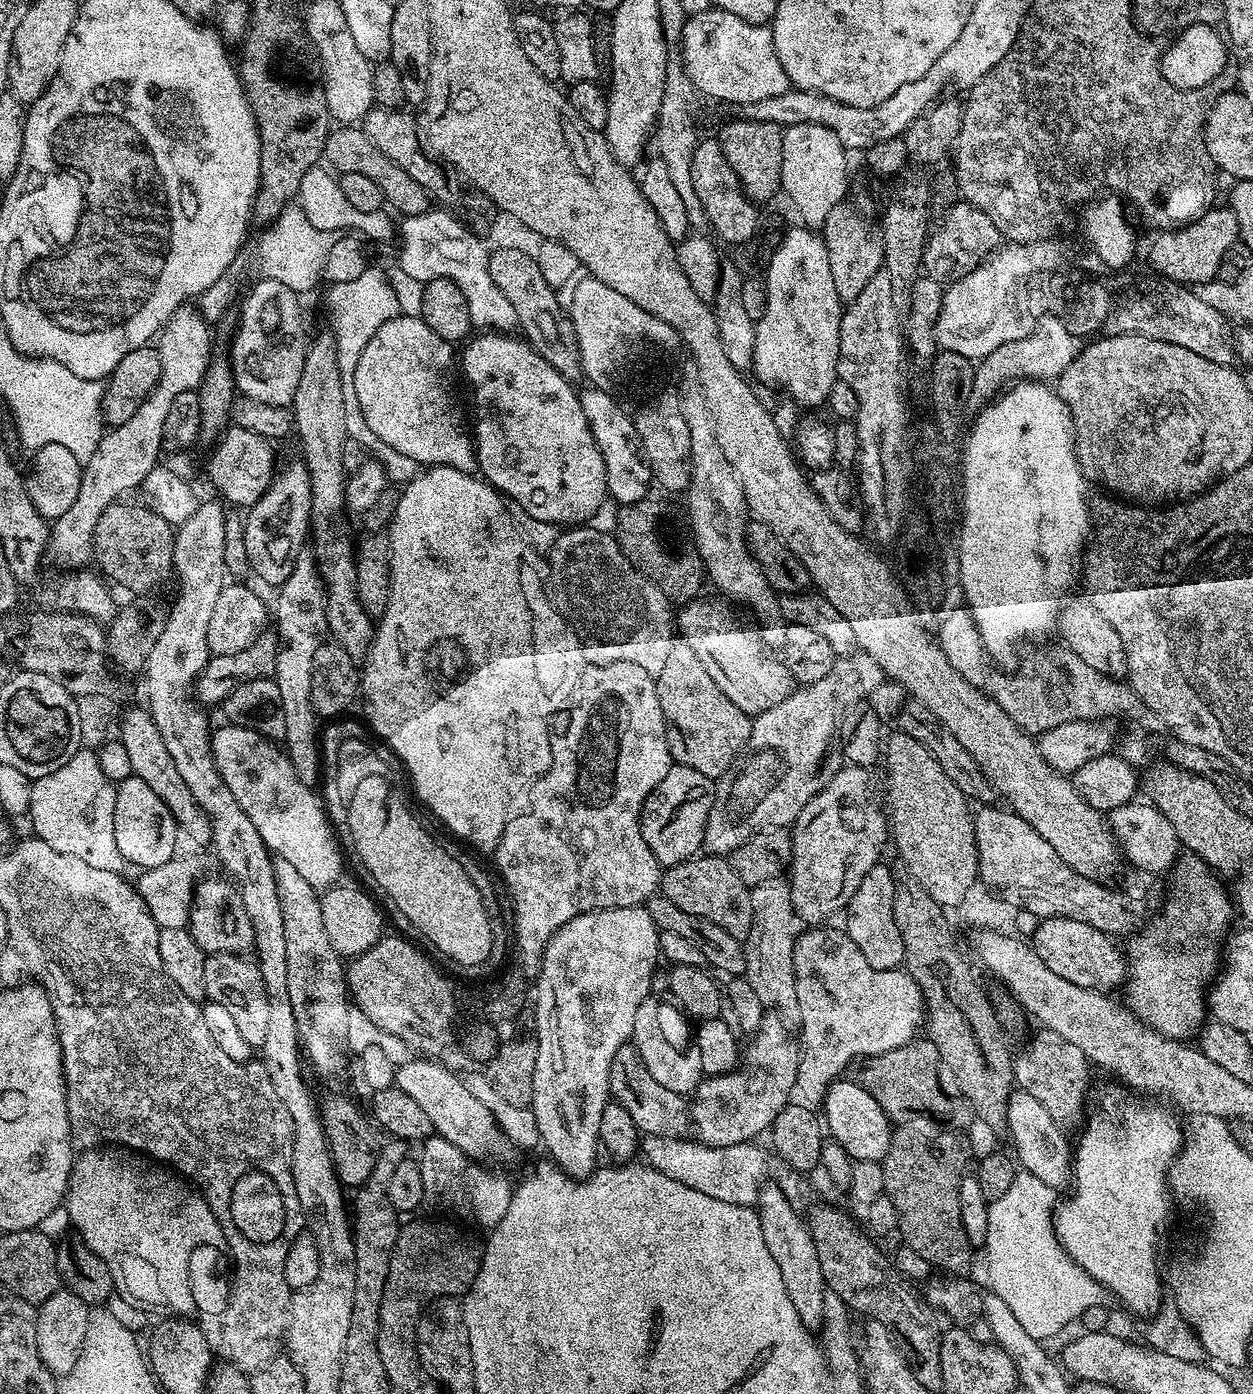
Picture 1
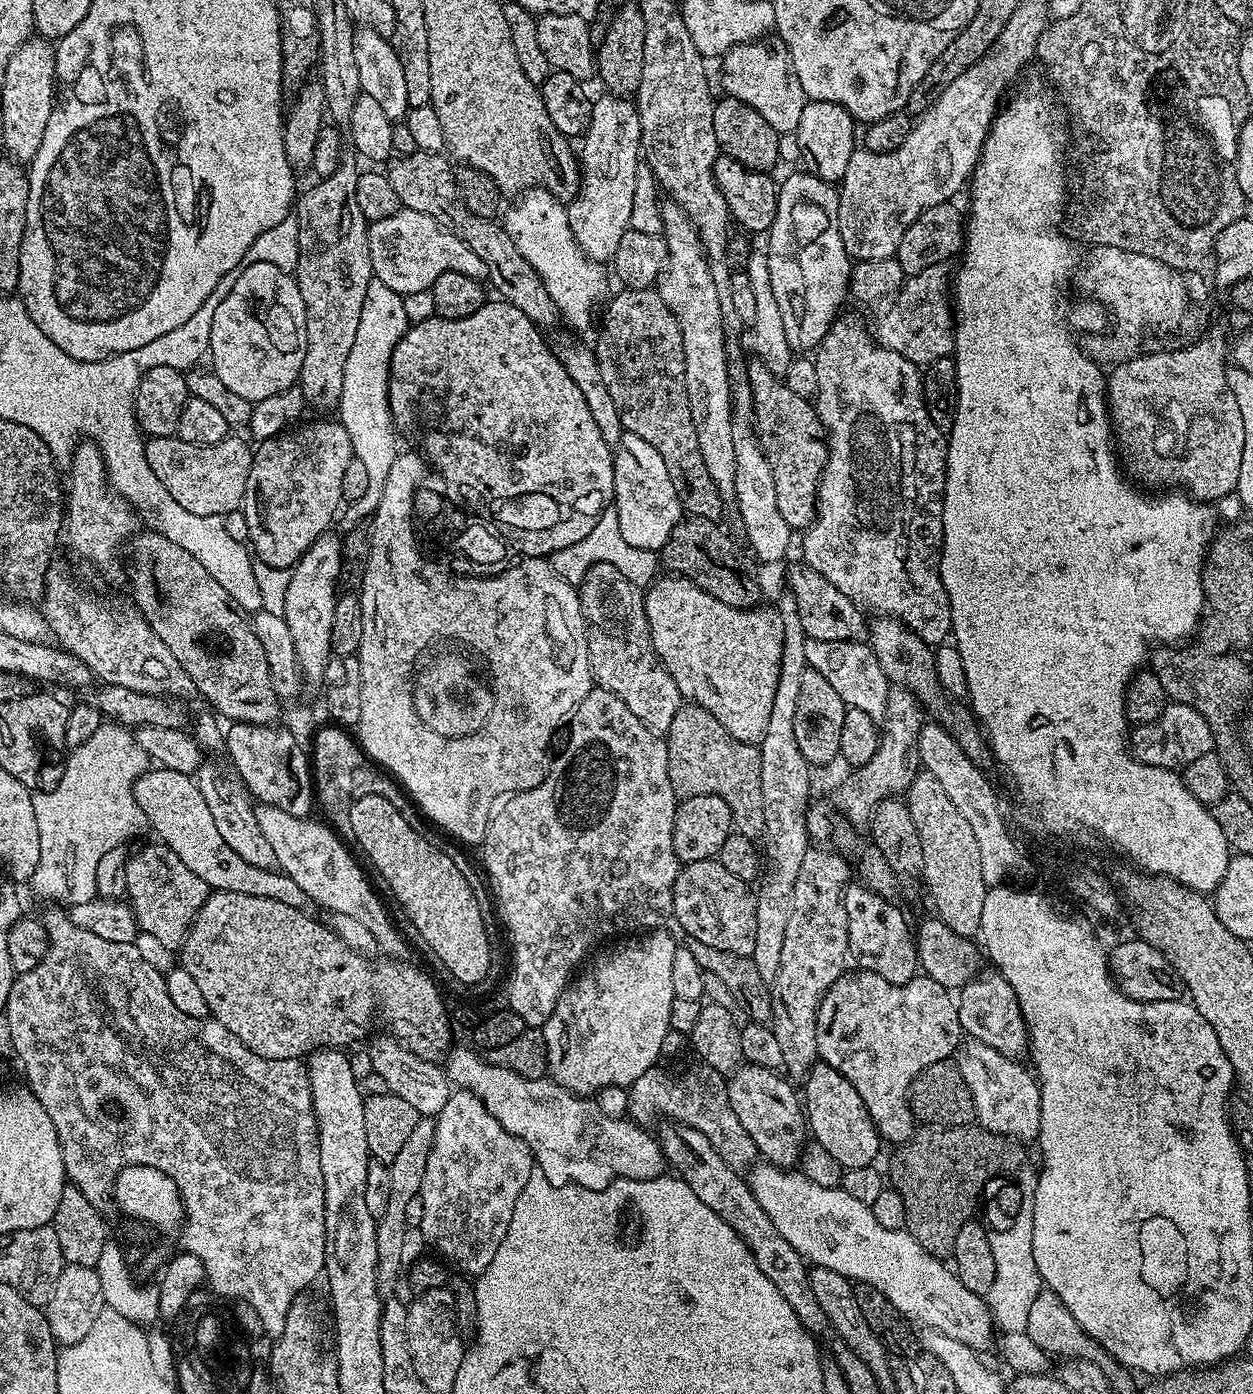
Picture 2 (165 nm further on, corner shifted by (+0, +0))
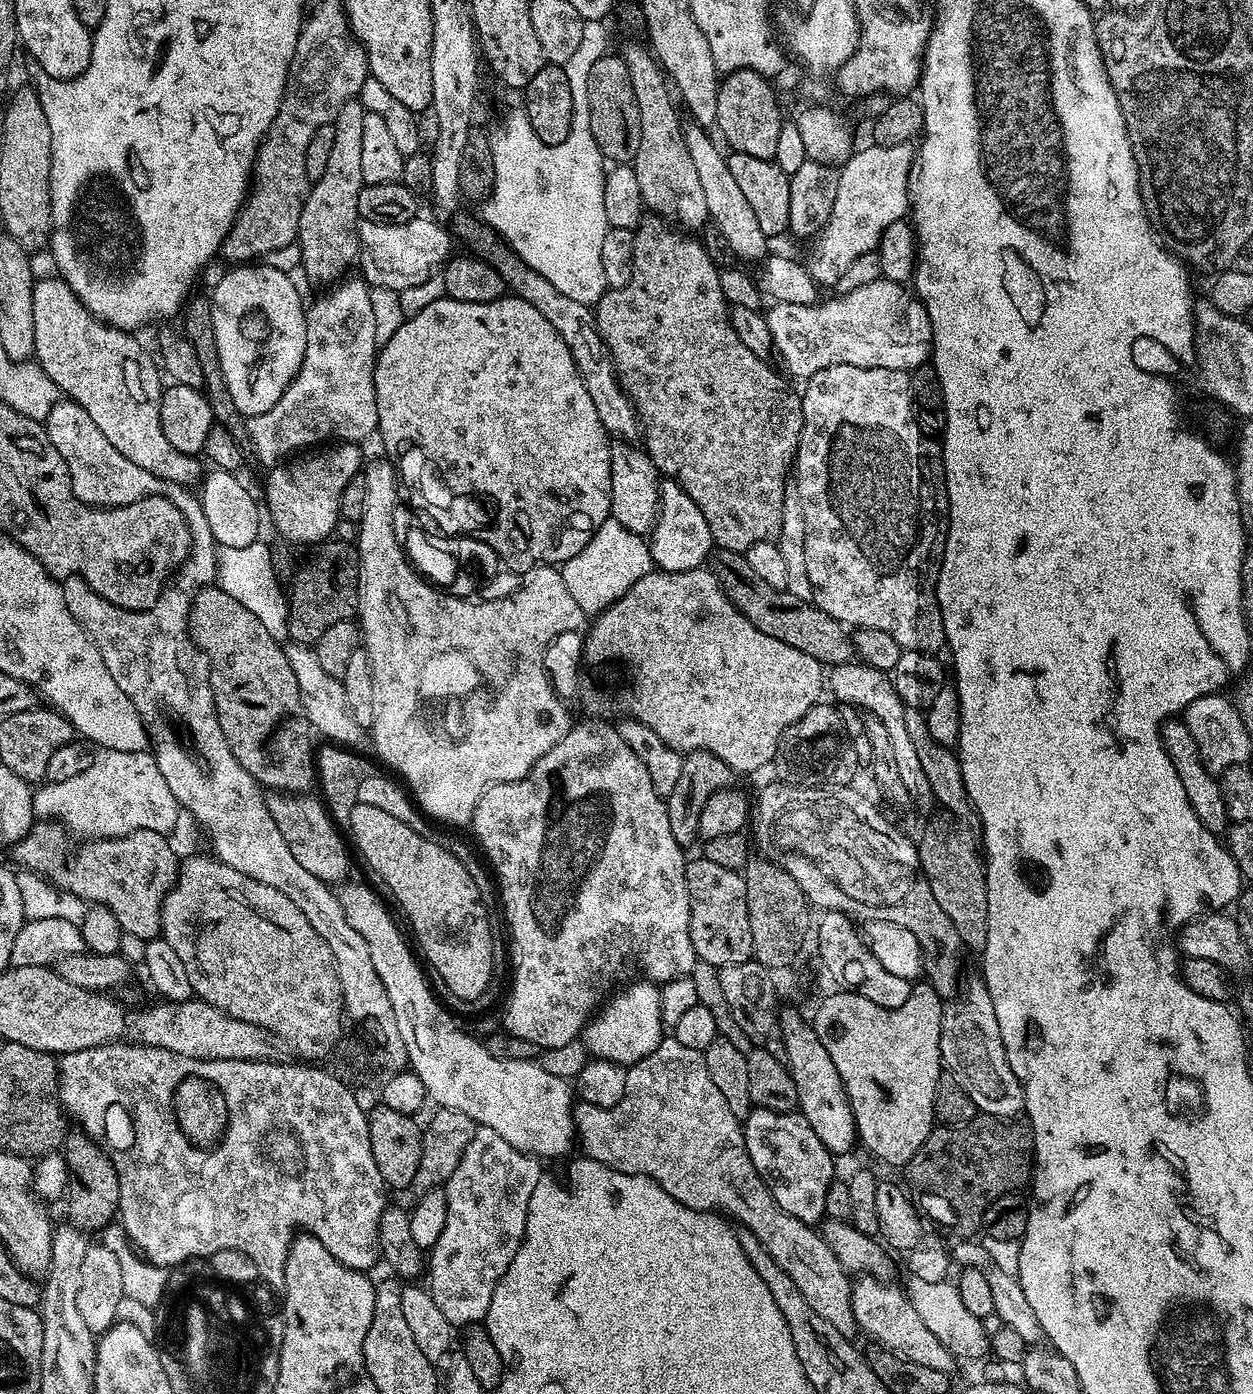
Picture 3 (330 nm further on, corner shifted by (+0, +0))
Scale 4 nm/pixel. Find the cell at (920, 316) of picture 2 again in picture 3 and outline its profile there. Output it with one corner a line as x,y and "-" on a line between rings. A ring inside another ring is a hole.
881,278
874,282
866,282
866,286
858,286
858,290
833,295
833,300
824,298
815,304
795,300
785,304
773,303
771,305
773,308
767,309
766,312
771,347
780,355
781,362
788,367
789,377
807,378
818,374
818,370
839,364
911,373
912,369
929,363
932,355
932,323
919,300
909,299
908,304
904,290
906,290
904,284
896,284
893,280

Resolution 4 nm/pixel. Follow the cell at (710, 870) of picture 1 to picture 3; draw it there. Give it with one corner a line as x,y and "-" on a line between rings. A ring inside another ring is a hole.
703,858
689,859
686,863
686,886
690,894
690,942
697,957
718,969
753,959
743,875

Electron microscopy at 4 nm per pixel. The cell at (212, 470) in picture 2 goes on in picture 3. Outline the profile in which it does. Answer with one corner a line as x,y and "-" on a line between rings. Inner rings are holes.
53,278
53,280
37,279
33,286
34,300
34,360
40,365
40,369
45,372
54,382
54,386
60,388
61,393
67,399
74,401
78,406
82,406
82,410
86,410
86,414
90,414
90,419
94,422
94,426
98,426
98,430
102,430
106,442
110,442
110,446
114,446
114,450
118,450
118,454
122,454
126,458
130,458
130,462
134,462
134,466
142,466
142,470
150,470
150,474
154,474
158,478
162,478
166,482
174,482
183,486
192,486
192,483
199,481
202,476
200,472
200,460
195,456
187,456
178,450
174,450
174,446
170,446
170,442
166,442
166,438
162,434
162,422
160,421
160,394
162,391
162,372
158,367
157,361
135,340
131,331
115,328
109,324
103,324
98,318
94,318
82,306
82,302
74,294
74,290
70,290
70,286
64,280

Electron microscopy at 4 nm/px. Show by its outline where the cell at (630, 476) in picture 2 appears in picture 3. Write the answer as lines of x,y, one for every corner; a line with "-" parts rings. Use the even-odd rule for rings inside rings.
667,478
661,479
660,482
660,512
650,533
650,547
652,563
661,572
681,572
699,568
714,552
710,526
706,526
702,510
694,506
690,494
686,494
674,481

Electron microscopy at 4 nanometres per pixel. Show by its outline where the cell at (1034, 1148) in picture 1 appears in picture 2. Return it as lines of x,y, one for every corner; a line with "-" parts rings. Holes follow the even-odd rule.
971,1038
961,1039
954,1059
958,1070
962,1070
962,1078
966,1078
966,1086
970,1086
979,1127
1021,1142
1035,1141
1039,1137
1042,1122
1040,1085
1035,1075
1020,1065
1019,1059
998,1054
994,1046

